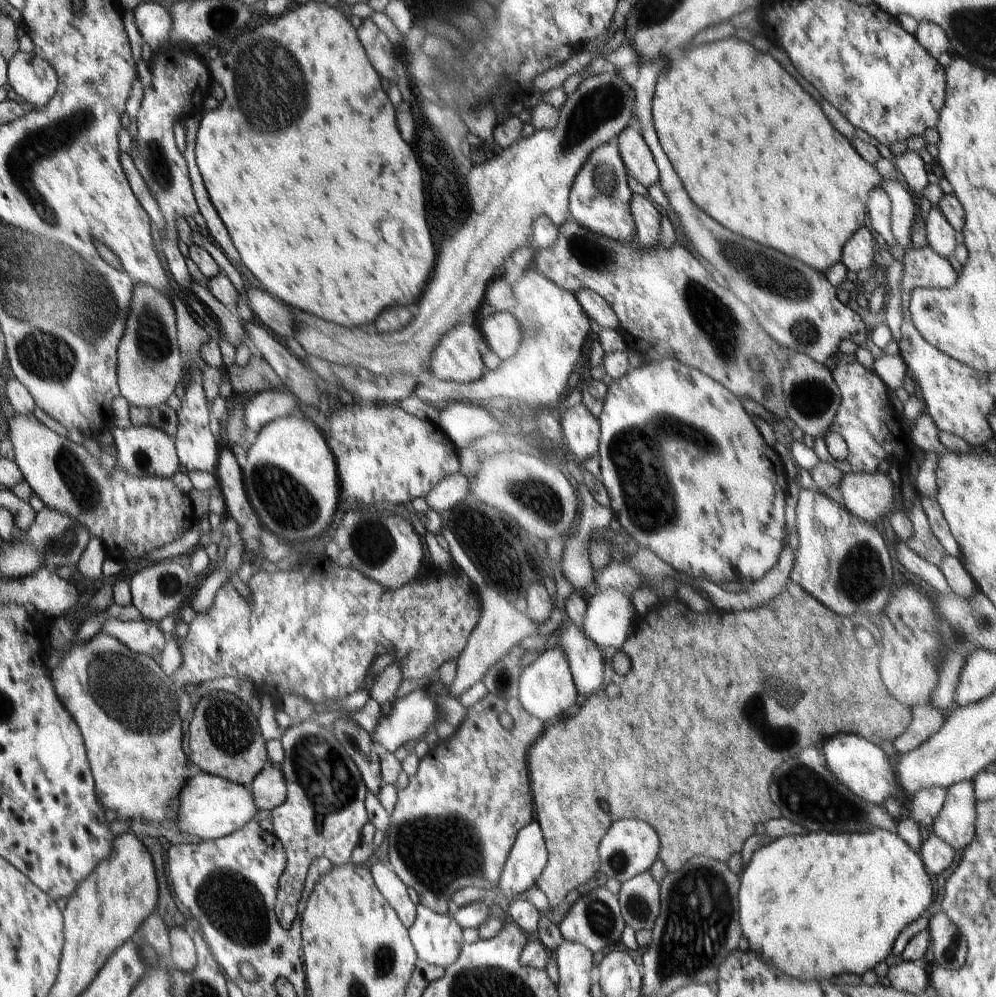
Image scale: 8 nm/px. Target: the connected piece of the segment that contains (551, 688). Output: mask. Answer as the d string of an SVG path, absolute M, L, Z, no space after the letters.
M560 646L540 653L535 661L523 668L519 678L518 700L532 716L544 723L546 720L554 722L562 719L564 712L575 704L576 696L578 696L568 661L559 648Z

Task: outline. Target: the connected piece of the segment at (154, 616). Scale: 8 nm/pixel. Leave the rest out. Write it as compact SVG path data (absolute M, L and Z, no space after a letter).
M175 558L161 560L141 571L135 571L128 580L132 595L131 604L140 610L146 620L157 624L165 616L172 615L172 612L182 608L181 606L188 596L188 582L190 582L188 573Z

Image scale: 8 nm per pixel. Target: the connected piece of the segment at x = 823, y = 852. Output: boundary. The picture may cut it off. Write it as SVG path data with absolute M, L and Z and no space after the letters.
M873 829L867 833L852 834L804 834L778 837L762 848L759 848L745 866L745 871L740 878L739 886L739 921L741 931L748 940L749 948L762 960L770 962L778 971L786 976L798 978L798 980L820 980L830 978L838 974L858 974L862 976L866 971L874 970L877 964L885 962L889 954L893 952L893 944L903 928L923 915L930 903L934 900L935 886L930 882L930 877L924 867L923 860L917 852L904 843L897 833L891 833L884 829Z

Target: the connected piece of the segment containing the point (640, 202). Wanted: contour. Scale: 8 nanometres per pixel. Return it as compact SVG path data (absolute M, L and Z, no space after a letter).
M633 193L629 205L635 222L637 243L643 249L652 248L660 242L661 213L652 201L636 193Z

